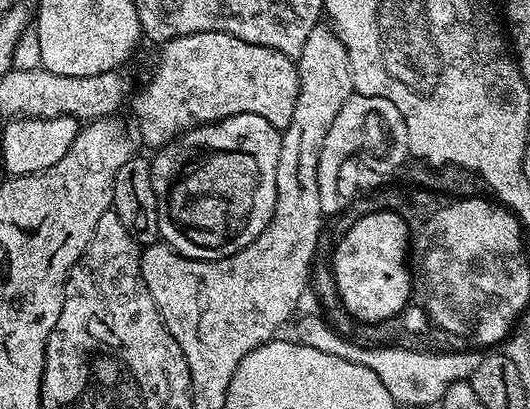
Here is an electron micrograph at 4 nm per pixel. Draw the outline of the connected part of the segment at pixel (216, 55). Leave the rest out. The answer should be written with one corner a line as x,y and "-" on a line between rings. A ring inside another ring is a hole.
227,32
179,36
164,43
160,50
153,75
131,98
137,130
152,148
166,146
186,130
240,114
263,116
267,124
282,132
291,124
301,85
296,61
290,55
275,48
247,44
247,40

